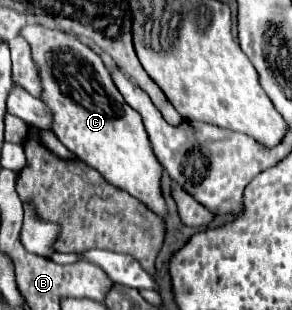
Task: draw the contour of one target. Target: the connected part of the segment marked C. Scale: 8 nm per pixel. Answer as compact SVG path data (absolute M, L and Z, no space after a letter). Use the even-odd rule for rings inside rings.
M29 23L21 29L21 35L33 51L33 63L41 73L41 101L53 115L51 131L57 139L73 151L73 155L97 169L105 181L127 191L153 213L163 217L167 213L165 199L161 195L161 173L141 117L125 103L113 79L97 53L83 45L77 37L59 29L47 29L37 23Z

